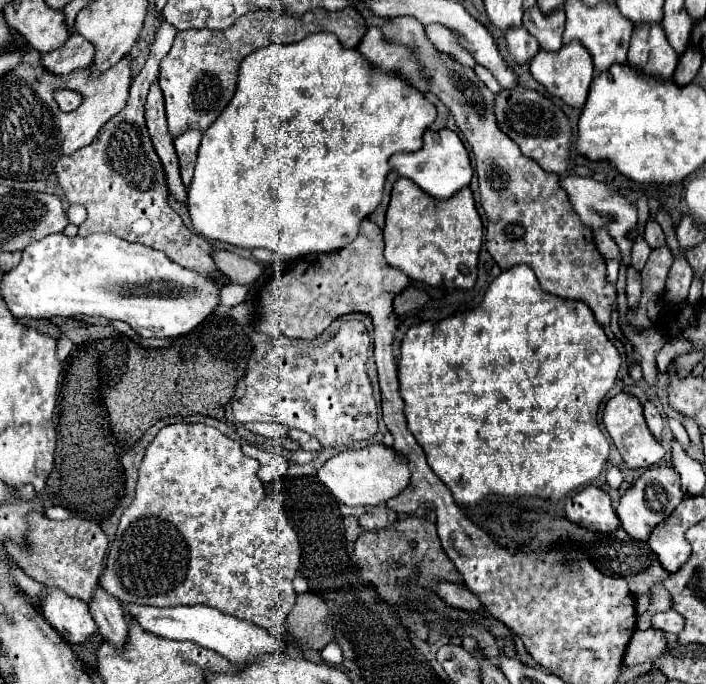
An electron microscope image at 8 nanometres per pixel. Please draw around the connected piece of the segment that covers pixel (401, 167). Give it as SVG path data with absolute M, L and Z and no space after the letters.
M449 128L425 130L423 148L417 150L417 152L395 154L391 158L391 166L399 176L411 178L421 190L425 190L433 198L449 198L449 196L453 196L457 190L469 186L471 176L473 176L473 168L471 168L467 148L463 146L459 134L449 130Z

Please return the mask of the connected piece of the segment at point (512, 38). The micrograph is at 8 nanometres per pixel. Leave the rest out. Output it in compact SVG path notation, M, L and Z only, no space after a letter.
M525 26L509 28L509 30L505 32L505 38L507 38L509 52L513 54L513 58L515 58L519 64L529 62L529 60L533 58L533 54L539 50L537 40L525 30Z

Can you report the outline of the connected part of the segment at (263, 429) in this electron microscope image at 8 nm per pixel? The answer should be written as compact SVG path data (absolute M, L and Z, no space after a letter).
M249 422L249 424L245 424L245 428L251 430L251 432L255 432L255 434L269 436L269 438L275 438L275 436L285 438L287 432L289 432L289 428L283 426L283 424L253 424L253 422Z

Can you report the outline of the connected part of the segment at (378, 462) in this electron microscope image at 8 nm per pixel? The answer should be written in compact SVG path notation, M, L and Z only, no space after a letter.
M375 442L363 448L341 450L325 462L325 466L317 472L317 478L337 500L347 506L379 506L407 488L411 472L407 466L407 458L403 458L395 448Z

